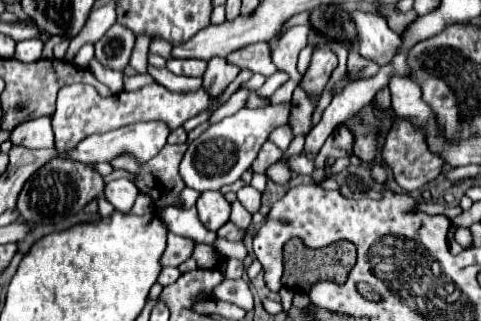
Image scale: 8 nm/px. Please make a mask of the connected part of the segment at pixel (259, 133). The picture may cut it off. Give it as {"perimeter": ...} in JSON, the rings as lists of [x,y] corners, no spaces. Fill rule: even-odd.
{"perimeter":[[[291,102],[287,104],[269,104],[265,108],[249,110],[243,108],[233,116],[223,118],[205,130],[197,140],[193,140],[181,160],[181,176],[187,186],[203,186],[205,190],[219,190],[225,184],[233,184],[249,170],[251,162],[257,158],[261,144],[269,138],[269,132],[277,126],[287,124]]]}

